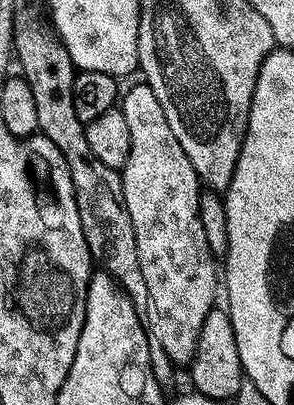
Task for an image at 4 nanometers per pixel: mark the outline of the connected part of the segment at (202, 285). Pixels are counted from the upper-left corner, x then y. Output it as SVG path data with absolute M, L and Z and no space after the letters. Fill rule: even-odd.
M146 83L133 86L124 97L122 94L121 108L125 123L129 123L129 159L121 170L125 195L123 206L133 219L133 231L137 235L137 259L141 259L145 287L149 287L145 325L150 338L159 340L165 355L169 355L176 366L182 367L195 358L201 327L209 311L216 308L215 292L221 289L221 273L215 270L217 257L211 252L207 232L205 227L201 227L199 218L201 179L193 163L189 163L189 155L185 155L181 143L177 143L177 135L173 133L173 127L169 127L165 111L161 111L161 103L157 103L157 95L153 95Z

